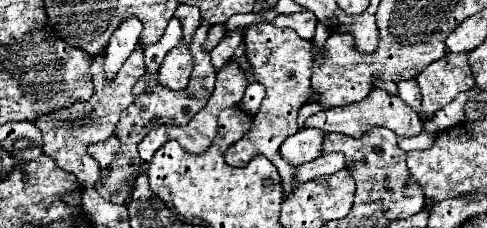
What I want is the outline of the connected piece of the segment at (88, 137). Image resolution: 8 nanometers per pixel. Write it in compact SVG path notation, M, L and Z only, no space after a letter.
M139 43L137 49L131 53L131 57L125 61L121 73L115 77L113 83L107 85L105 77L103 77L103 59L105 53L95 55L93 63L91 63L91 73L93 73L93 83L95 83L95 95L91 97L91 101L79 101L75 105L71 105L69 109L61 109L57 113L49 113L47 117L37 119L37 127L43 133L43 151L63 169L73 173L79 179L81 187L93 187L95 181L101 175L101 167L97 165L97 161L93 161L93 157L87 155L87 145L97 143L97 141L107 141L113 131L115 125L119 121L119 115L123 109L127 109L133 103L133 85L145 75L145 65L143 65L143 45Z

